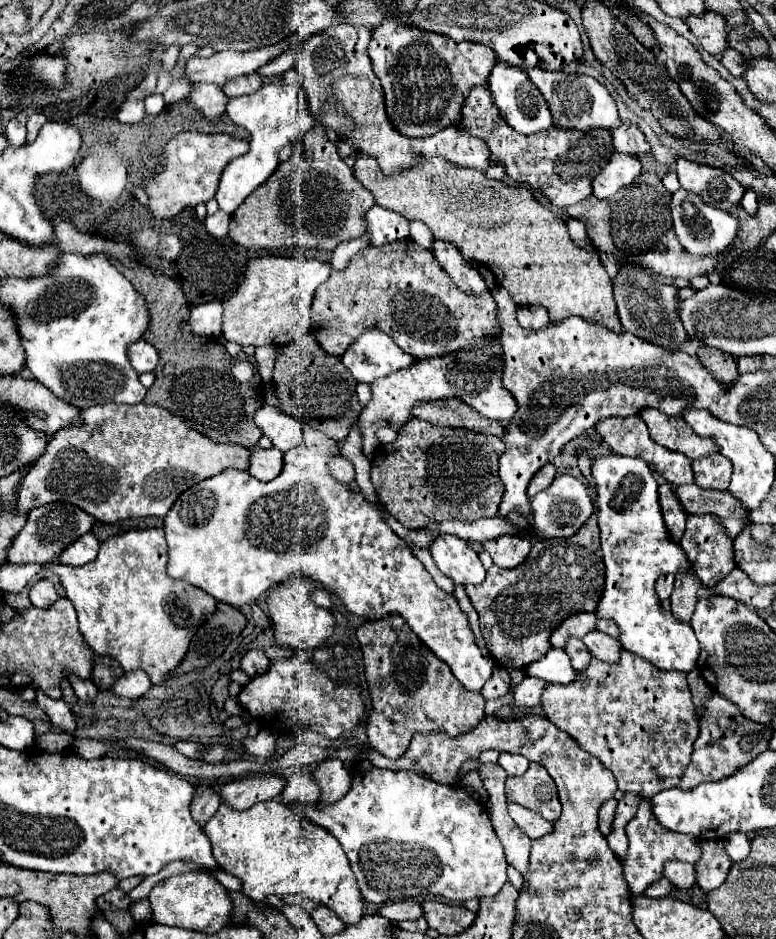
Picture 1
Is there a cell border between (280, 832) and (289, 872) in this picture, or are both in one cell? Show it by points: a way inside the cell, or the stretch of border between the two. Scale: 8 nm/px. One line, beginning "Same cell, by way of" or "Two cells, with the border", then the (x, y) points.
Same cell, by way of (286, 868)

